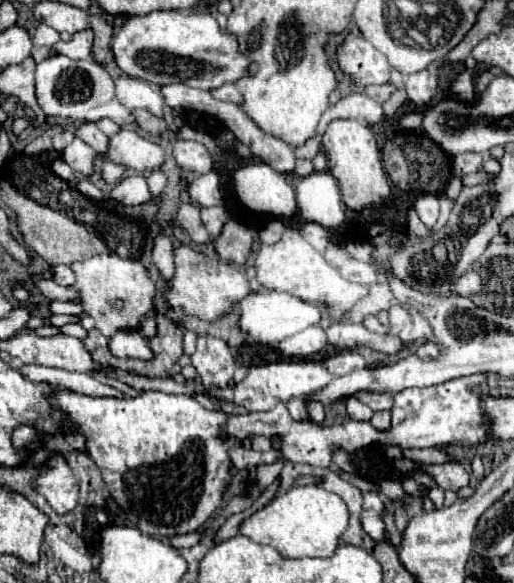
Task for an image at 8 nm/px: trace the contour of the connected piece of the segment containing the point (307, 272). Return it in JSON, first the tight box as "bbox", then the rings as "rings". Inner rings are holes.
{"bbox":[256,229,372,323],"rings":[[[286,229],[282,239],[278,243],[262,243],[256,255],[256,279],[266,289],[276,289],[284,293],[292,293],[304,301],[312,303],[326,303],[330,309],[330,317],[334,321],[342,319],[342,315],[348,314],[351,321],[361,323],[364,317],[356,313],[356,305],[370,295],[372,285],[358,285],[352,281],[346,281],[338,269],[334,269],[330,263],[326,263],[324,255],[316,251],[296,229]]]}

